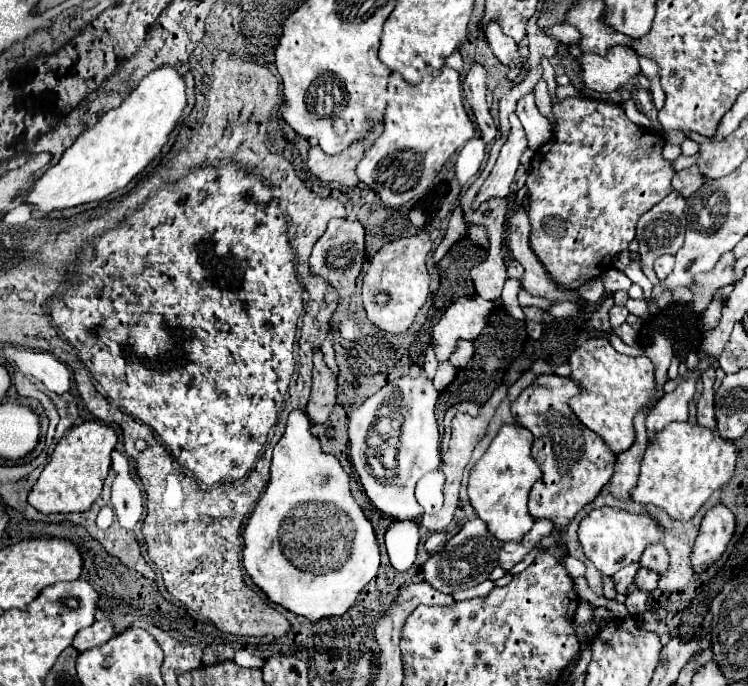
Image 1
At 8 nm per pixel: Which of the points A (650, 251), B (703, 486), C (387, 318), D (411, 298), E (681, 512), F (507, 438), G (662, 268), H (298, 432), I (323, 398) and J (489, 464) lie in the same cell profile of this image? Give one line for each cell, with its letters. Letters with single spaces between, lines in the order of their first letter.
A
B E
C D
F J
G
H
I

